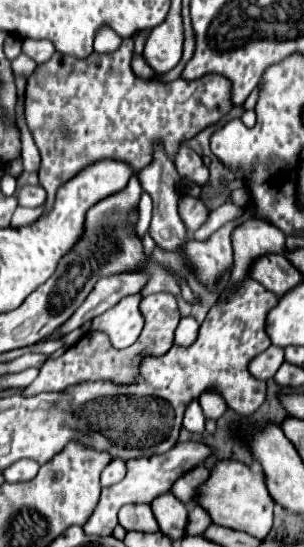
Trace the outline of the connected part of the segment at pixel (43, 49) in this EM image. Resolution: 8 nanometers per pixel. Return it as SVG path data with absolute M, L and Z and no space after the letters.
M27 38L27 40L23 40L21 48L23 48L23 54L33 58L37 64L49 60L49 56L55 52L55 46L49 40L31 40L31 38Z

